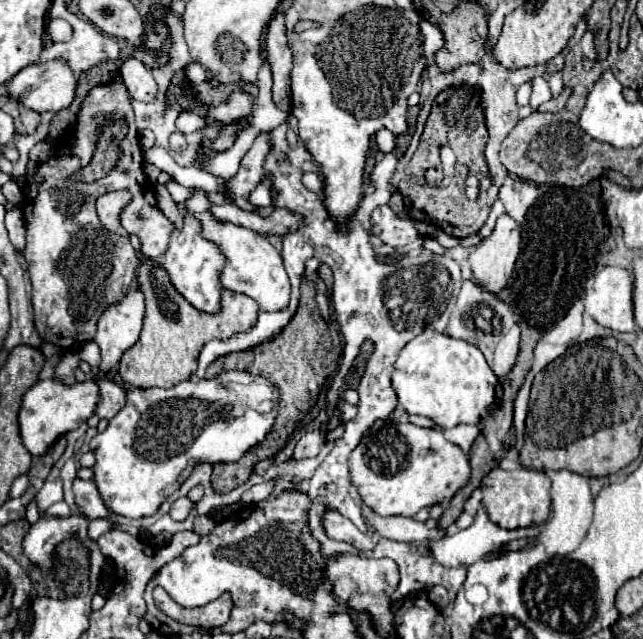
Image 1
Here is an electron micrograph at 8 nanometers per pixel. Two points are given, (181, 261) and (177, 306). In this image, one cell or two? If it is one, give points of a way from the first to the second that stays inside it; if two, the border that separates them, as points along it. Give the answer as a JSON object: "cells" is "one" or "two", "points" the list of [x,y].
{"cells":"two","points":[[160,265],[168,273],[172,286],[199,311],[208,314],[219,314],[221,310],[221,295],[225,289]]}

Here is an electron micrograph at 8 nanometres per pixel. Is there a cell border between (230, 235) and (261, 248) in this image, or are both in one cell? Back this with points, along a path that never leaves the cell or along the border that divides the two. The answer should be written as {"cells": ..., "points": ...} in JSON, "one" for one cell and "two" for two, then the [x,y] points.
{"cells":"one","points":[[246,238]]}

